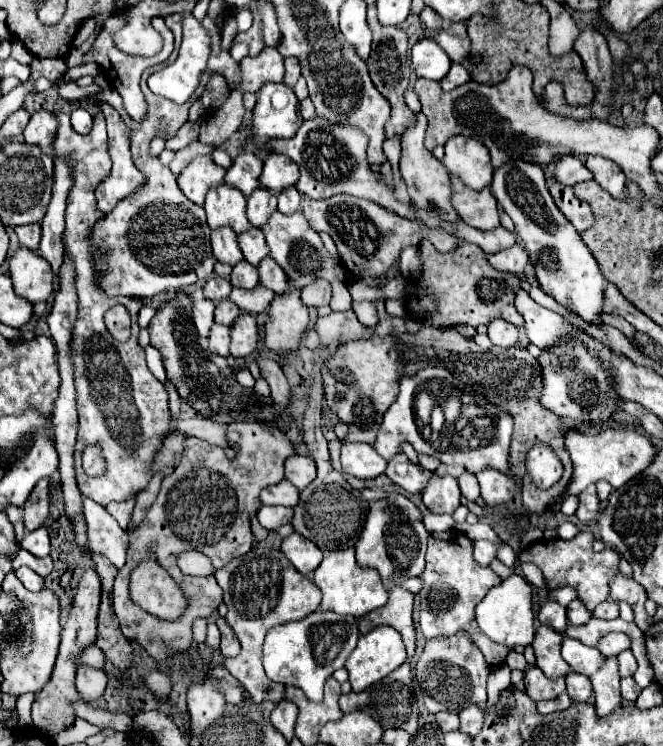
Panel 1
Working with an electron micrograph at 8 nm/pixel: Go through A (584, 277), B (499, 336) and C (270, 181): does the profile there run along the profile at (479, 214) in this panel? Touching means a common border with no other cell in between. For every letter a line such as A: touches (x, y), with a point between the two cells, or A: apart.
A: touches (495, 198)
B: apart
C: apart

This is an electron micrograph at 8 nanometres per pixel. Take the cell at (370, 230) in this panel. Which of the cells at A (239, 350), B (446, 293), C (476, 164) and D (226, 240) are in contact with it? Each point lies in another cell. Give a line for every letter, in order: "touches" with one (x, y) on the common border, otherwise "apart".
A: apart
B: touches (436, 248)
C: apart
D: apart

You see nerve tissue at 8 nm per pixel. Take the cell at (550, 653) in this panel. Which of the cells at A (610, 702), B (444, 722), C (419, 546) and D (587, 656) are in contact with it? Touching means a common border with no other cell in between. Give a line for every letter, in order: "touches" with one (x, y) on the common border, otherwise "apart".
A: apart
B: apart
C: apart
D: touches (562, 655)

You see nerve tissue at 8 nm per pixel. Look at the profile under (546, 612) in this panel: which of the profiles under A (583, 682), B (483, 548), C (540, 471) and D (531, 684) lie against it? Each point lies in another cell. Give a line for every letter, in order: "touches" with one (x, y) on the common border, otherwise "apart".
A: apart
B: apart
C: apart
D: apart

